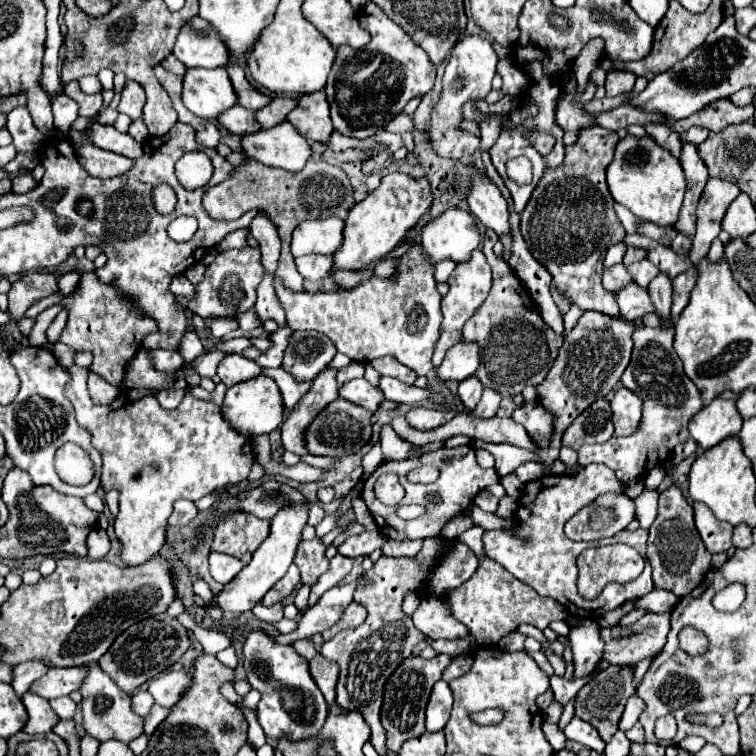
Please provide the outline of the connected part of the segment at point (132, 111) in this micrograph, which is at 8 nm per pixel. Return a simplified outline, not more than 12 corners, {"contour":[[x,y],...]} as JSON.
{"contour":[[136,81],[122,89],[120,113],[132,121],[142,117],[146,93]]}

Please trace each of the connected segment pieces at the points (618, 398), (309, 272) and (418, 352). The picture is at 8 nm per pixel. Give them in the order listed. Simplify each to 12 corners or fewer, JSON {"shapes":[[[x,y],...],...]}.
{"shapes":[[[620,387],[612,397],[614,435],[640,427],[642,401]],[[304,255],[294,263],[304,279],[320,281],[332,267],[330,255]],[[412,243],[388,279],[292,293],[294,331],[352,361],[432,369],[442,296]]]}

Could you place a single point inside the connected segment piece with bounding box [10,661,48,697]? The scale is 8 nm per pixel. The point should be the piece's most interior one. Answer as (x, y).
(23, 675)

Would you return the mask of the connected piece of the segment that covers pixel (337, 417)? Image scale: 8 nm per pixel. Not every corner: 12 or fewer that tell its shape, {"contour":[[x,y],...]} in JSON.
{"contour":[[338,397],[312,419],[304,447],[346,457],[370,441],[372,411]]}

